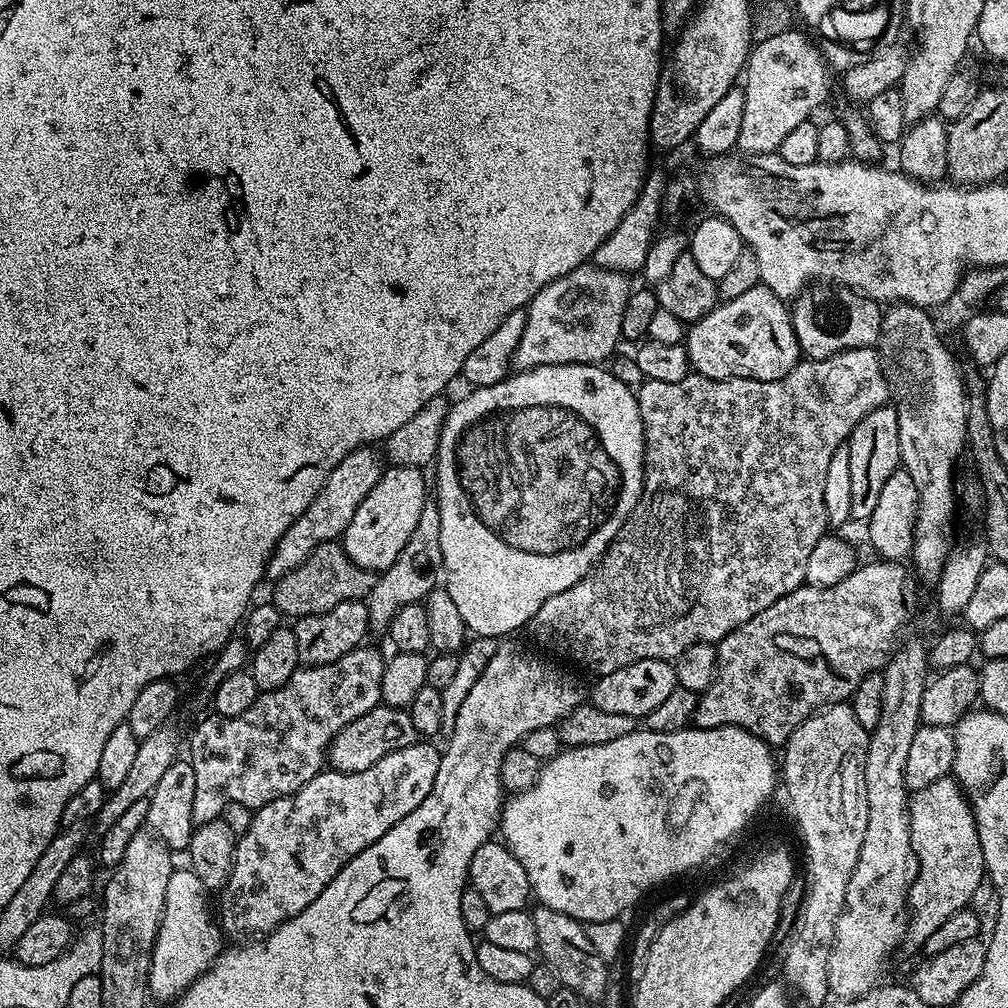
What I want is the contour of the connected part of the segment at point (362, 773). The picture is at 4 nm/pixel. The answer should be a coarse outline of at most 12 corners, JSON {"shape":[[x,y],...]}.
{"shape":[[441,749],[321,770],[255,809],[225,937],[284,924],[422,806]]}

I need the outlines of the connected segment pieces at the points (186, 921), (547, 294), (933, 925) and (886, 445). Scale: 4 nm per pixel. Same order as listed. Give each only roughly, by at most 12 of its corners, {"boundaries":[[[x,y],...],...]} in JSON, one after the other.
{"boundaries":[[[191,867],[166,882],[148,995],[171,1002],[222,951]],[[589,262],[538,290],[520,370],[603,365],[622,340],[625,273]],[[951,775],[911,793],[920,869],[903,951],[985,883],[972,807]],[[895,407],[874,409],[848,437],[852,520],[874,514],[901,467]]]}

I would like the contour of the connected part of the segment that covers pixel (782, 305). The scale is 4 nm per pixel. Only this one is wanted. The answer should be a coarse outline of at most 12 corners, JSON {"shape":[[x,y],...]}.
{"shape":[[761,283],[687,329],[691,371],[777,380],[802,359]]}

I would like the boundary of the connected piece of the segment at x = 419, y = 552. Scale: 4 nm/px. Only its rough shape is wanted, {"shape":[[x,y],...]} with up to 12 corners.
{"shape":[[425,503],[410,542],[379,573],[368,626],[387,633],[398,610],[442,580],[442,518]]}

